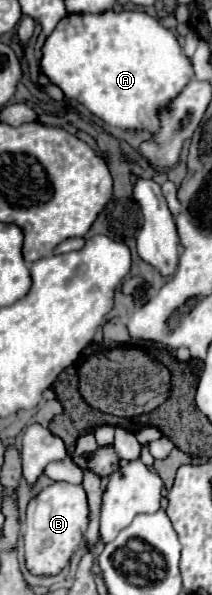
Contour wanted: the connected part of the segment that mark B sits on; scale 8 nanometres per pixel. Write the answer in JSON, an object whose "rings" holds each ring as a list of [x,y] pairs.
{"rings":[[[53,482],[31,498],[27,506],[27,518],[23,528],[25,566],[35,576],[57,576],[79,548],[87,530],[87,496],[83,486]]]}

